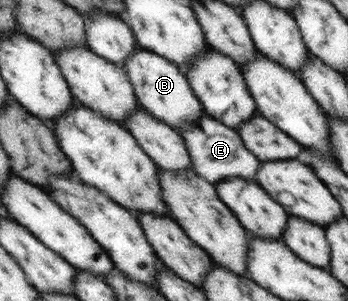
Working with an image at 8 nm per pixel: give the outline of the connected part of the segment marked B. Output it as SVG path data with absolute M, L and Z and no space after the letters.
M136 46L122 68L128 74L139 105L146 108L154 119L166 123L176 131L181 131L182 128L189 128L191 123L197 124L197 121L202 119L202 115L206 115L187 77L174 62L142 46Z

